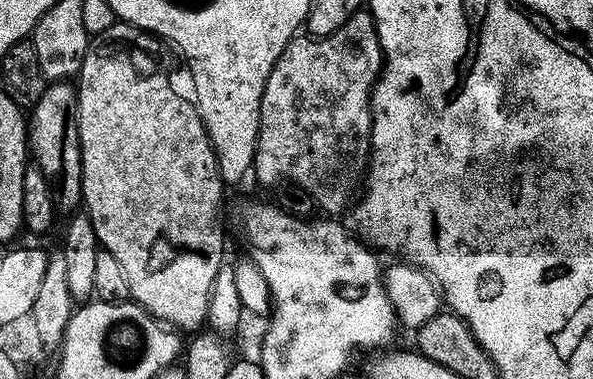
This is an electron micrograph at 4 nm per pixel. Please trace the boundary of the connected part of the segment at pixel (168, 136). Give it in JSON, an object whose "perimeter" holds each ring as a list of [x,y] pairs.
{"perimeter":[[[99,43],[88,46],[83,64],[77,76],[77,94],[79,97],[79,104],[77,105],[77,129],[79,130],[79,148],[81,149],[81,161],[83,162],[83,197],[81,200],[82,206],[85,208],[85,213],[91,218],[93,225],[93,233],[99,239],[99,246],[102,250],[108,251],[113,255],[114,260],[121,265],[121,270],[125,275],[125,283],[128,285],[129,296],[134,302],[139,303],[149,312],[154,319],[161,319],[164,323],[178,329],[180,332],[186,331],[194,332],[196,329],[204,326],[207,317],[207,302],[209,301],[209,289],[213,285],[213,277],[217,277],[217,269],[224,266],[225,259],[223,259],[223,231],[219,228],[219,206],[223,203],[223,190],[225,184],[223,178],[219,176],[219,160],[215,158],[215,150],[211,148],[211,139],[207,135],[205,125],[199,116],[199,108],[195,106],[190,98],[182,99],[177,92],[171,88],[171,83],[163,75],[154,75],[151,72],[151,59],[143,51],[131,52],[127,47],[118,47],[115,43]]]}

